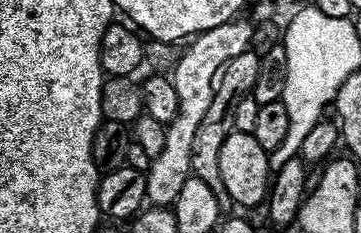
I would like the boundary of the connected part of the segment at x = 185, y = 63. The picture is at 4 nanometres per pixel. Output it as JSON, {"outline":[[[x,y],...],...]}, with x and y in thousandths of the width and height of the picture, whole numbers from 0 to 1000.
{"outline":[[[645,90],[618,99],[579,133],[560,133],[507,206],[499,270],[482,300],[482,339],[499,481],[463,532],[457,635],[432,682],[418,687],[407,721],[407,850],[432,871],[485,876],[488,845],[507,785],[526,755],[532,708],[532,609],[543,584],[548,536],[560,536],[560,502],[571,502],[571,468],[582,468],[582,433],[598,395],[593,361],[632,266],[659,227],[690,215],[701,180],[701,103]]]}

